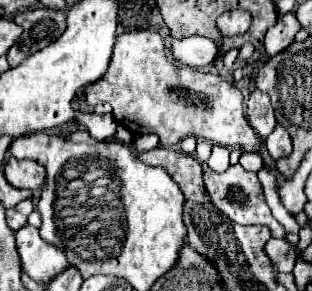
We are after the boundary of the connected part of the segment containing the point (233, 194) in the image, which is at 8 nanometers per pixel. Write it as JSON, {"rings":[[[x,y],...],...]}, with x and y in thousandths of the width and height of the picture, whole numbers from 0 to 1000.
{"rings":[[[766,560],[760,567],[740,567],[728,588],[715,595],[696,595],[696,588],[676,588],[663,581],[651,595],[651,615],[657,615],[657,643],[663,643],[663,663],[676,677],[676,698],[708,725],[721,732],[747,766],[766,766],[766,773],[849,773],[869,787],[869,808],[875,814],[913,814],[913,787],[901,766],[888,766],[888,753],[875,753],[875,739],[862,732],[862,711],[849,698],[849,677],[843,677],[843,649],[837,649],[837,629],[824,615],[824,595],[798,595],[785,588]]]}

